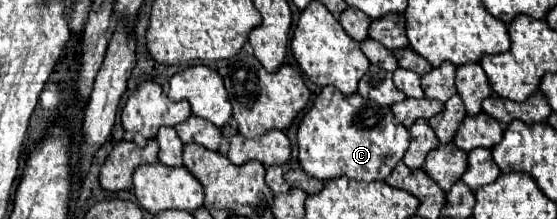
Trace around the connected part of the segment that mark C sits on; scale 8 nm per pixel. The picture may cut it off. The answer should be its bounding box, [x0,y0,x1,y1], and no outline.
[297,88,409,180]

